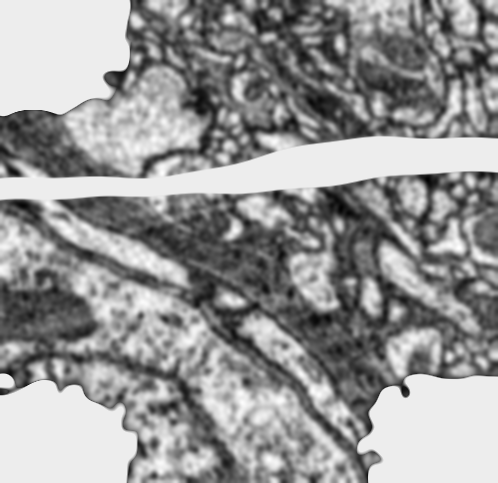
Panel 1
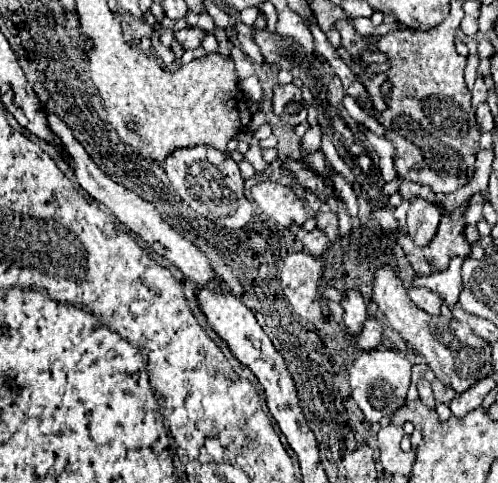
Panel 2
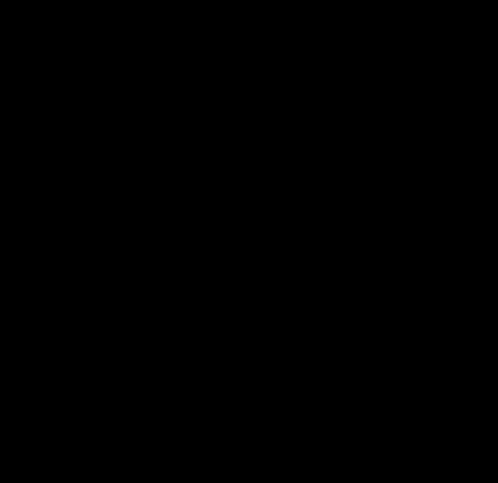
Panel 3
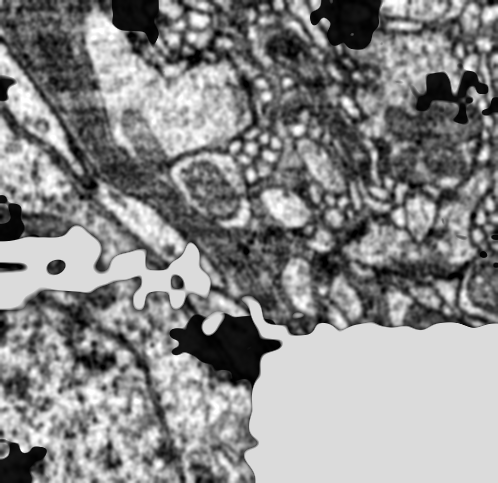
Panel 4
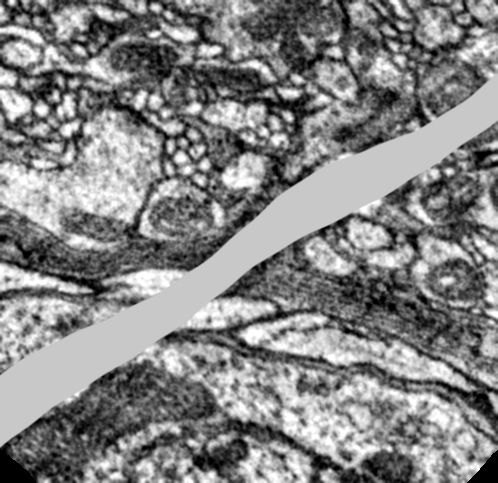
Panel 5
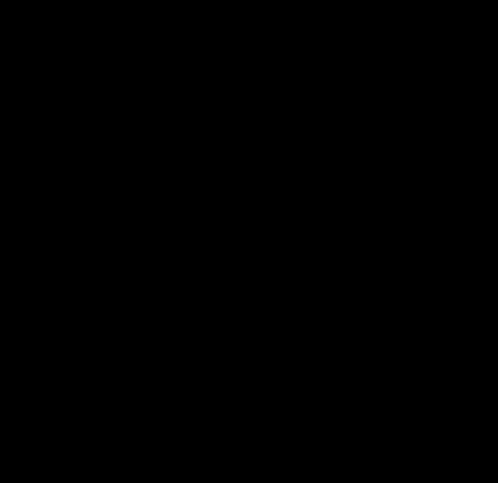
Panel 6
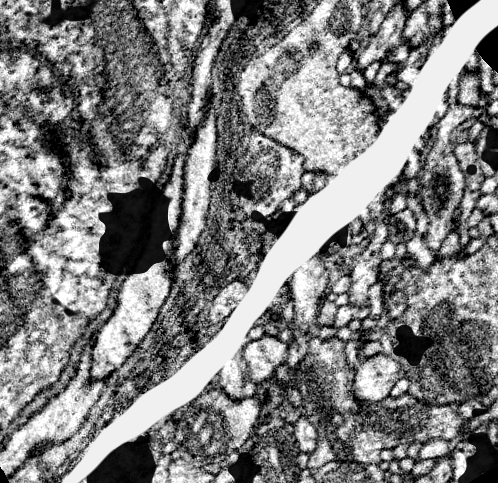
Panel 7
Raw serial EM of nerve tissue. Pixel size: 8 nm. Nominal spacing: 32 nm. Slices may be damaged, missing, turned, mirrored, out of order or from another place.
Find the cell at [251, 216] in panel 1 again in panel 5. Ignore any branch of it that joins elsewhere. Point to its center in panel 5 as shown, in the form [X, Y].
[246, 169]

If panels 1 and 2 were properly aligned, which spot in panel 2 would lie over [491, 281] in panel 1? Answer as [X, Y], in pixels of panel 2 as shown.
[475, 329]

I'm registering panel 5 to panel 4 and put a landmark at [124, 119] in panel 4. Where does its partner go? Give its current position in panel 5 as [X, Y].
[66, 224]

